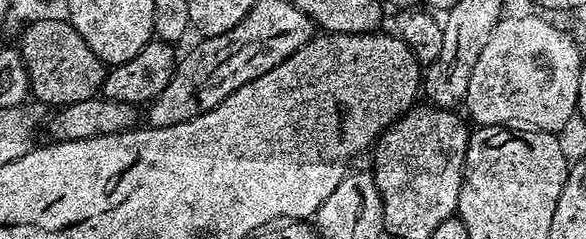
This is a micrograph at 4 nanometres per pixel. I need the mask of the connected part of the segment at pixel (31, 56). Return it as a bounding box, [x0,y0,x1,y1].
[19,19,106,106]

